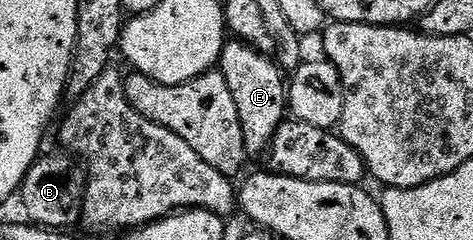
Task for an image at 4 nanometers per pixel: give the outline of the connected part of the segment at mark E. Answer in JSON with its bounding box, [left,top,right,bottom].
[217,40,288,156]

